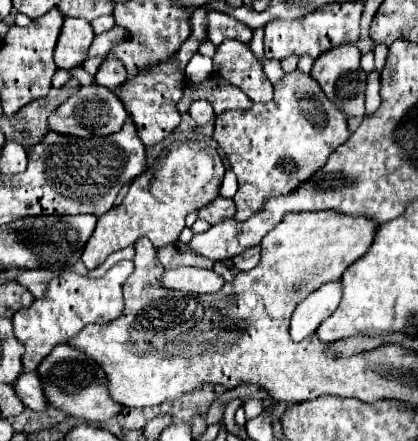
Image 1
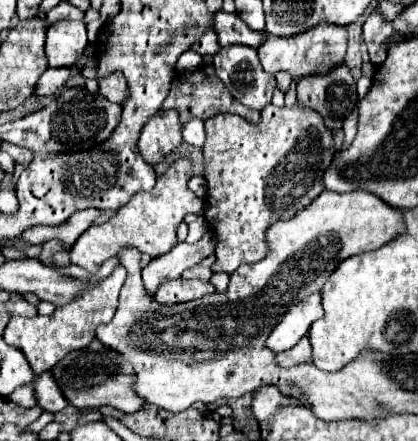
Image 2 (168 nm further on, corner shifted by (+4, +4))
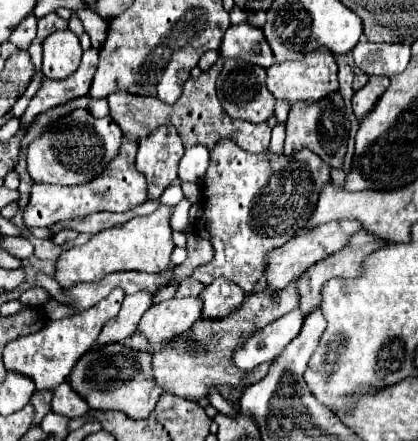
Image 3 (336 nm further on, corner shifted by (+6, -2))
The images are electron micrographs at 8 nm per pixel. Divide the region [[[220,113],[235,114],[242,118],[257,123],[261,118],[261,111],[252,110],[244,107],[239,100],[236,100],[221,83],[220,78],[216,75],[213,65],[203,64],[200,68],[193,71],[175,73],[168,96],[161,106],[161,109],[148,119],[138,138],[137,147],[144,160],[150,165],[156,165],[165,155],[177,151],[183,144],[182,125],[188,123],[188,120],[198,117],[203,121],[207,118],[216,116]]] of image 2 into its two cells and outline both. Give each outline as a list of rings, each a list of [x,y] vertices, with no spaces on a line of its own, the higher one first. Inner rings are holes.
[[[203,64],[200,68],[193,71],[175,73],[168,96],[161,106],[161,109],[173,109],[178,111],[180,123],[188,123],[188,120],[198,117],[203,121],[207,118],[216,116],[220,113],[235,114],[242,118],[257,123],[261,118],[261,111],[252,110],[244,107],[239,100],[236,100],[221,83],[220,78],[216,75],[213,65]]]
[[[160,109],[144,123],[137,147],[148,164],[156,165],[165,155],[178,150],[183,144],[182,125],[178,111],[173,109]]]

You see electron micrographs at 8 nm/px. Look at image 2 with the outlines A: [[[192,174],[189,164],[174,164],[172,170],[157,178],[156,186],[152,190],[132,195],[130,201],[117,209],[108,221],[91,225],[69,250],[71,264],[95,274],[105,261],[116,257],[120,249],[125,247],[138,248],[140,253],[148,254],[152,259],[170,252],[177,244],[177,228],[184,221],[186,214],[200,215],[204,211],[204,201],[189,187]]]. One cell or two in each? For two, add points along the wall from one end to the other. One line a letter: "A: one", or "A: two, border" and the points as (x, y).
A: one

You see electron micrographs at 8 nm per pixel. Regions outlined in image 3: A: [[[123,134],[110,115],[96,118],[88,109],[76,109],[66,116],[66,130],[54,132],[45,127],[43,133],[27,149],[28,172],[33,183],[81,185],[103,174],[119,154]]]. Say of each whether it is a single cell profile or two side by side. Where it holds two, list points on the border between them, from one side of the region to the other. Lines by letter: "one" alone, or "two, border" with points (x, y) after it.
A: one

